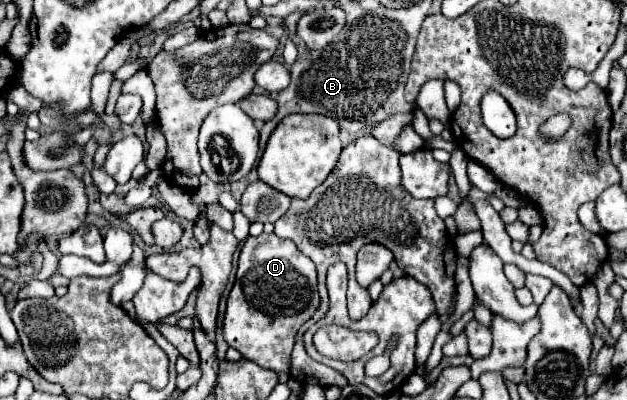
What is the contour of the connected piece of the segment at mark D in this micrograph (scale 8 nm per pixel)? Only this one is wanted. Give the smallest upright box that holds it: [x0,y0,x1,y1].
[222,233,320,373]

